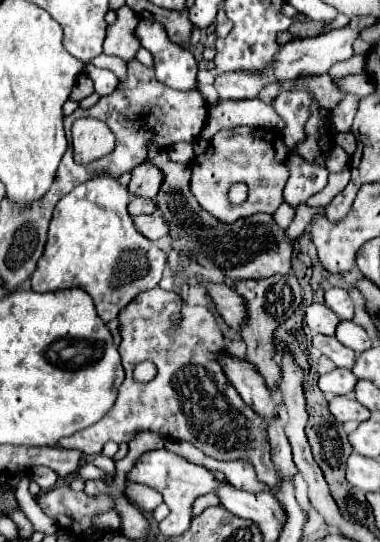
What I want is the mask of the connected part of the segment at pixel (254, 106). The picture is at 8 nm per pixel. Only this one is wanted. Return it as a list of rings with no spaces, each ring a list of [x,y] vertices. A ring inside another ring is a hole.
[[[217,100],[217,104],[209,110],[209,118],[205,130],[201,132],[203,140],[213,140],[213,136],[221,130],[231,130],[237,126],[253,126],[253,128],[283,128],[283,120],[277,112],[261,102],[255,100]]]

